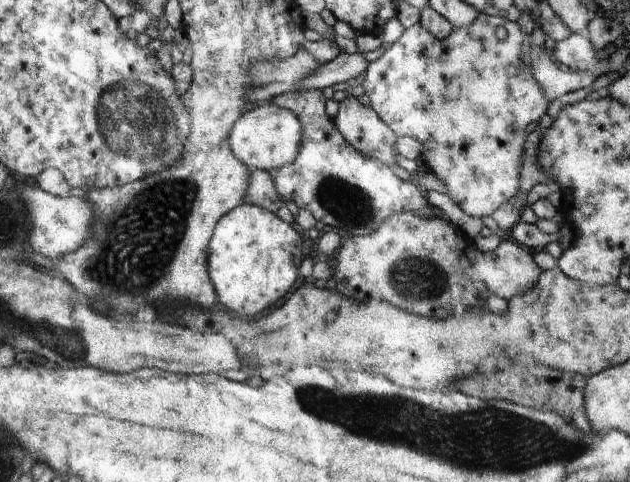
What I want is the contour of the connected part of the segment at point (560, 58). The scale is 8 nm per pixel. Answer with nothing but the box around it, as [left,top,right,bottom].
[550,33,602,72]

